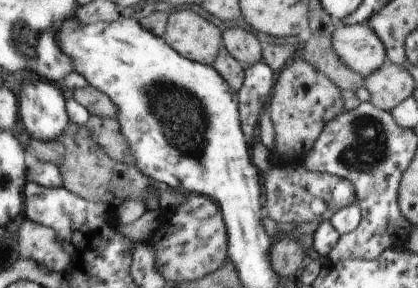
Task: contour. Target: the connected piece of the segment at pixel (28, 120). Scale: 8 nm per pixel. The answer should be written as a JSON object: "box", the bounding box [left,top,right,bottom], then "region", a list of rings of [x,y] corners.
{"box":[20,77,73,141],"region":[[[36,77],[21,85],[20,118],[31,139],[60,141],[73,123],[65,95],[53,82]]]}

